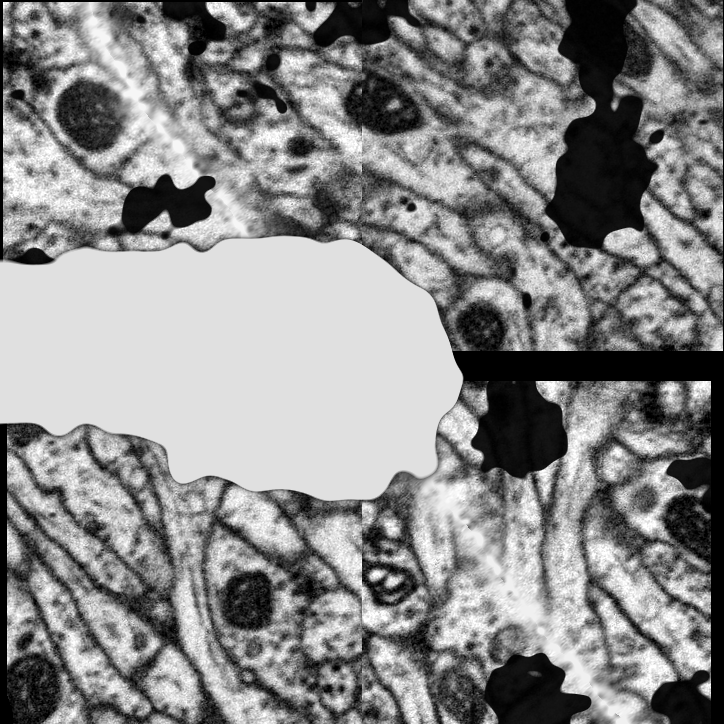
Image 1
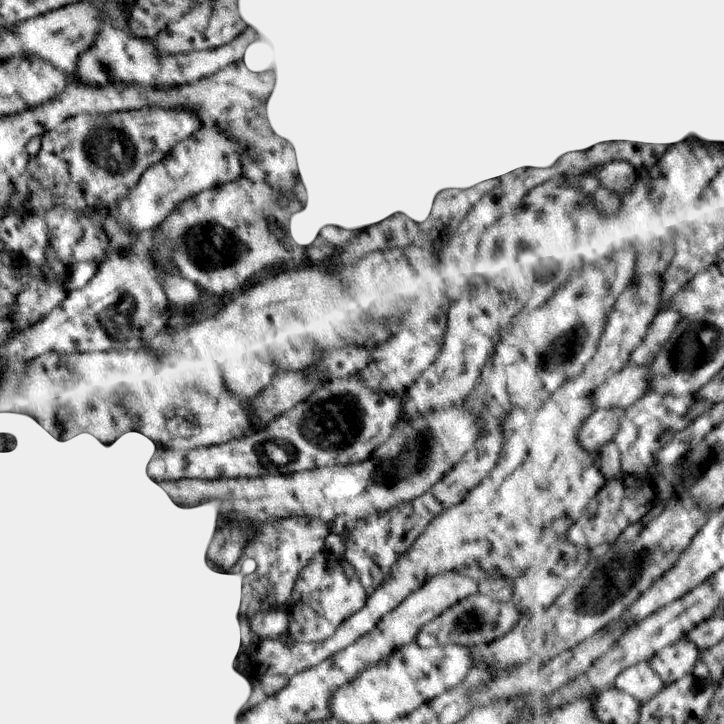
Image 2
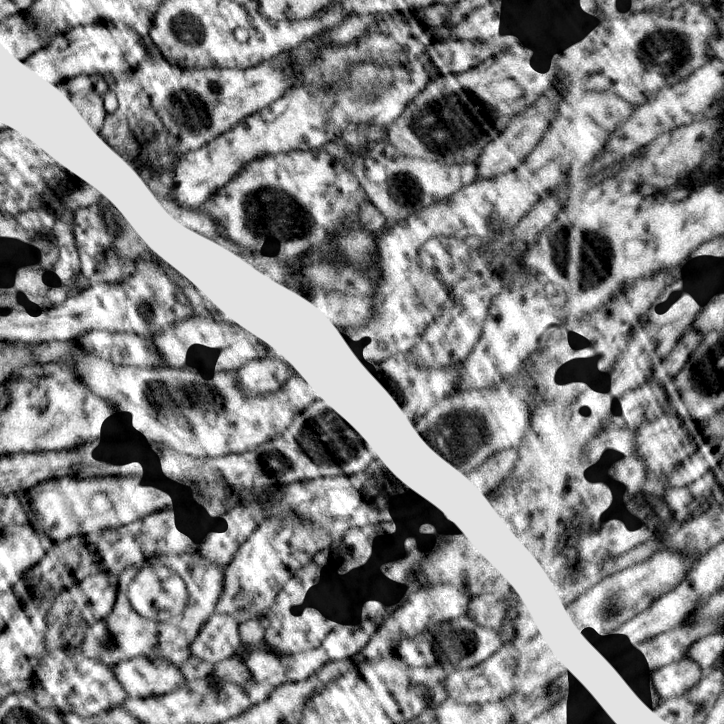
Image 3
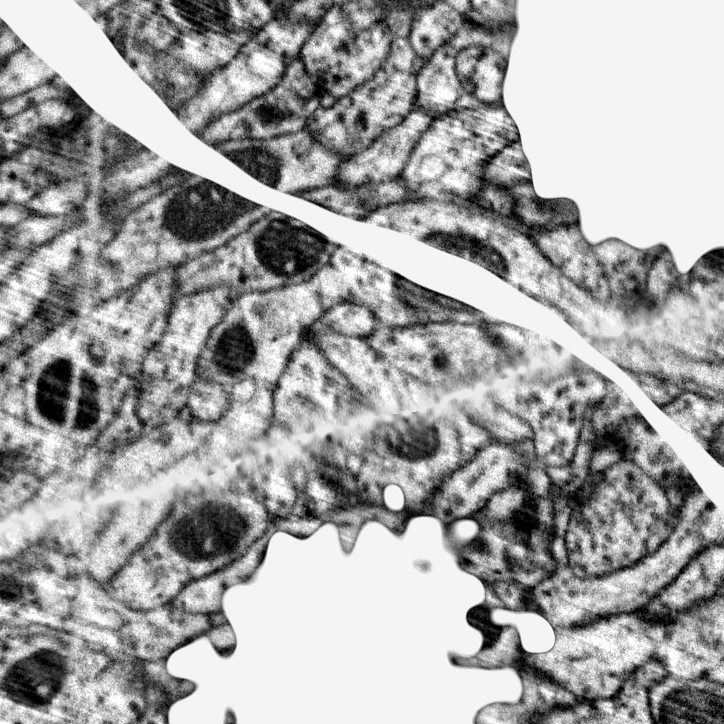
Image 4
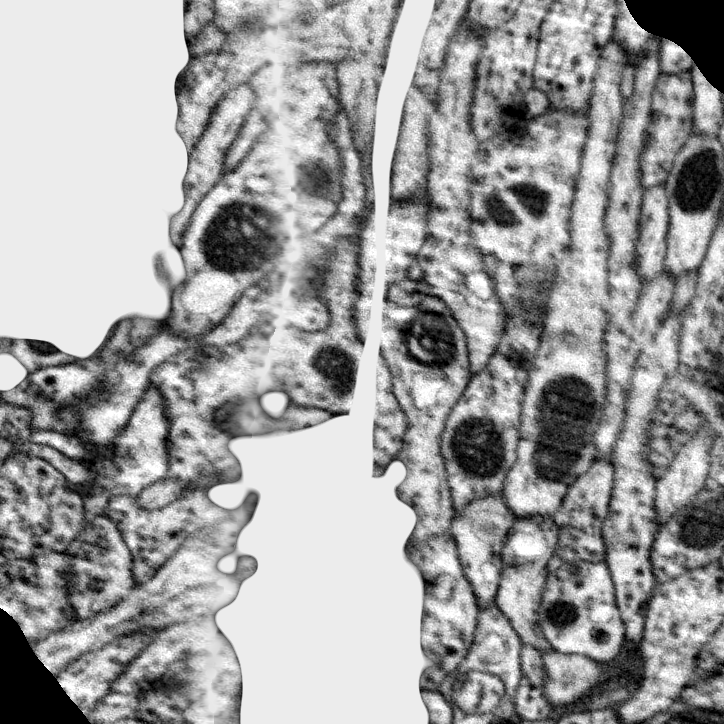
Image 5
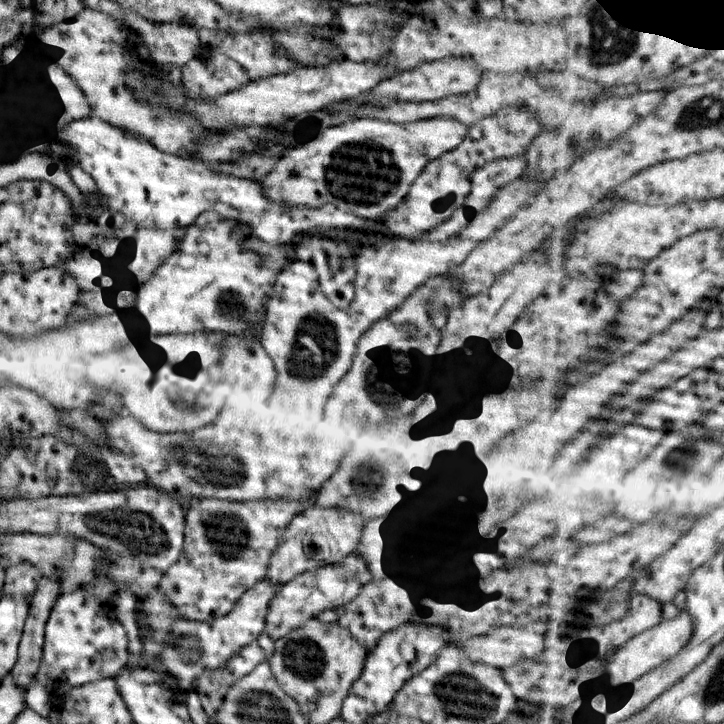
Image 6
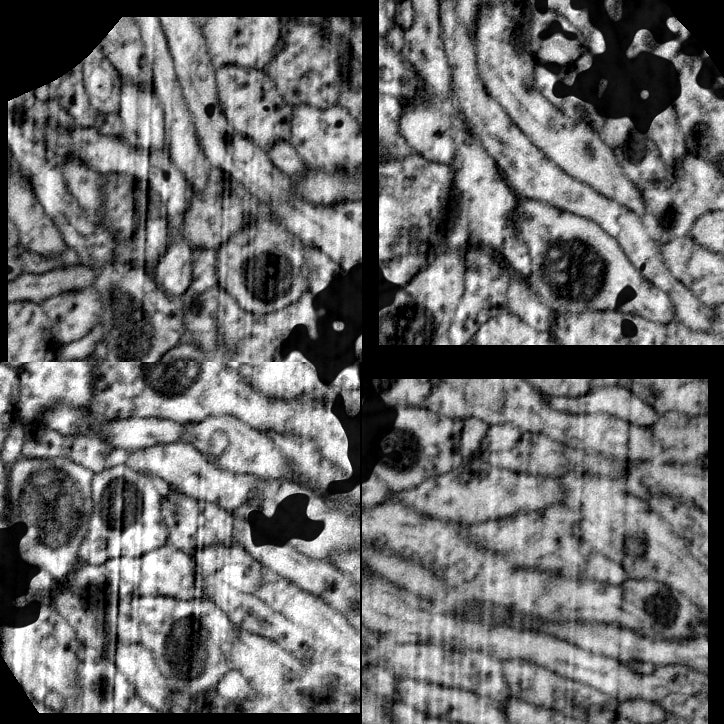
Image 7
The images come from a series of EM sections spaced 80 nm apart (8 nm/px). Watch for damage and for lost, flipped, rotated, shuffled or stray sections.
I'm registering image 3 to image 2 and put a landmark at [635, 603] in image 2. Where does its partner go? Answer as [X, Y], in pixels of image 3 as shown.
[645, 619]

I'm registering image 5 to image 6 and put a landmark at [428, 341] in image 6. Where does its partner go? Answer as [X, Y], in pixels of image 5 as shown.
[422, 289]

